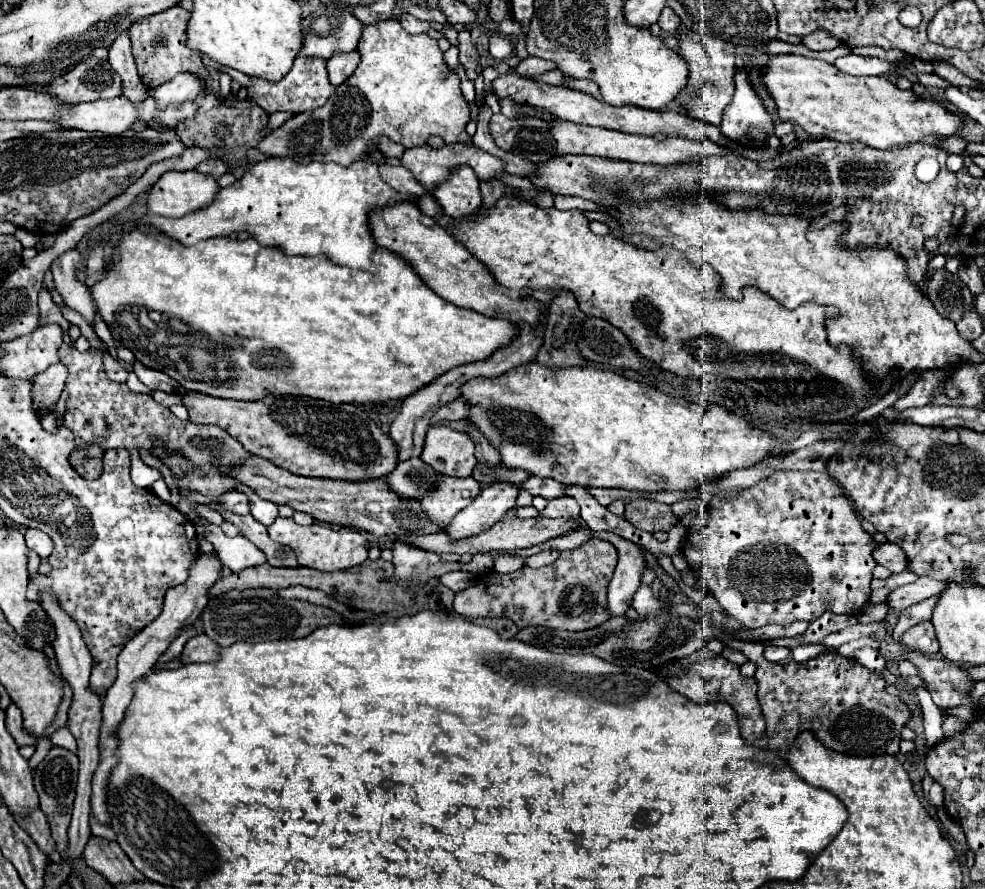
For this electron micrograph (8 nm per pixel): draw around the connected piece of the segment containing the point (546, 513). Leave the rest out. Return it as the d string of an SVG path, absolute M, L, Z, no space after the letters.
M552 498L548 500L548 506L538 512L536 518L562 518L562 520L578 520L580 518L580 506L574 498Z

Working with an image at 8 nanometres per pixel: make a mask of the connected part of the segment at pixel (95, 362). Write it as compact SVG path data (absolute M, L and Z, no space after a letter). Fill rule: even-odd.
M62 344L60 362L68 368L68 380L64 384L64 390L68 392L68 402L62 426L72 430L76 442L74 450L98 444L102 452L110 448L136 448L138 452L148 450L156 456L154 442L160 440L166 452L176 450L192 464L192 470L188 470L182 478L176 474L172 476L178 490L188 488L204 496L222 496L224 492L236 490L240 486L236 478L226 474L226 468L248 460L252 454L248 454L246 448L228 432L212 424L202 426L190 420L180 420L170 412L170 408L158 404L152 396L132 392L126 384L116 384L108 380L102 368L100 350L88 350L80 354L74 346Z

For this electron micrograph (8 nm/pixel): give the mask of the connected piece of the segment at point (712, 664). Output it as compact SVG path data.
M718 656L704 662L698 662L696 666L688 668L684 676L672 676L668 678L668 684L672 690L680 692L688 700L696 704L712 704L712 702L728 702L734 706L738 720L740 720L740 732L748 744L760 744L764 738L764 716L760 712L760 702L756 698L756 680L746 678L740 674L738 666L730 660Z

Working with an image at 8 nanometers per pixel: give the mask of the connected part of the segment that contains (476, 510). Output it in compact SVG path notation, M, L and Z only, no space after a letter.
M494 482L480 492L470 506L458 512L446 532L452 538L466 538L488 530L494 522L498 522L508 510L516 506L518 488L510 482Z

